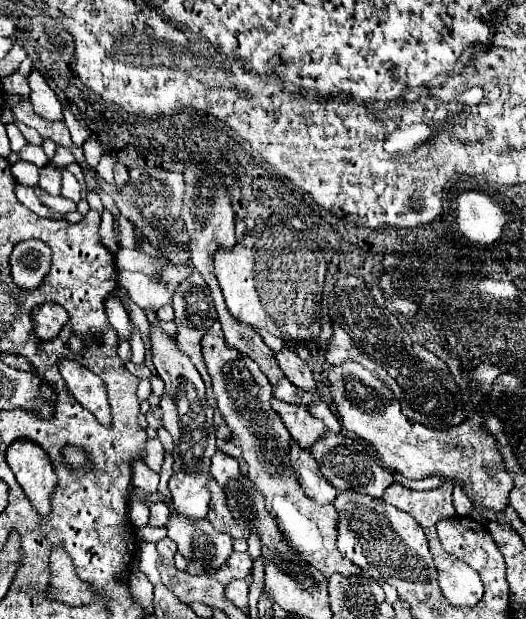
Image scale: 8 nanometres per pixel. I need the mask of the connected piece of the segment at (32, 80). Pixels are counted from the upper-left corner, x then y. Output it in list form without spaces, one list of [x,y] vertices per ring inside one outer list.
[[[31,70],[29,74],[29,88],[31,88],[31,104],[33,104],[33,110],[47,118],[47,120],[61,120],[61,102],[57,100],[55,92],[51,88],[47,88],[47,82],[45,78],[37,72],[37,70]]]

